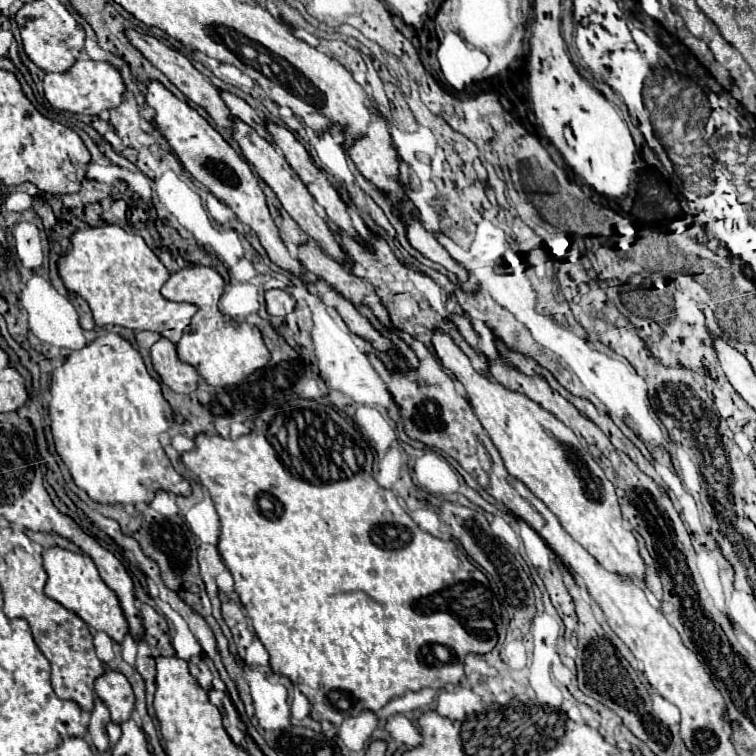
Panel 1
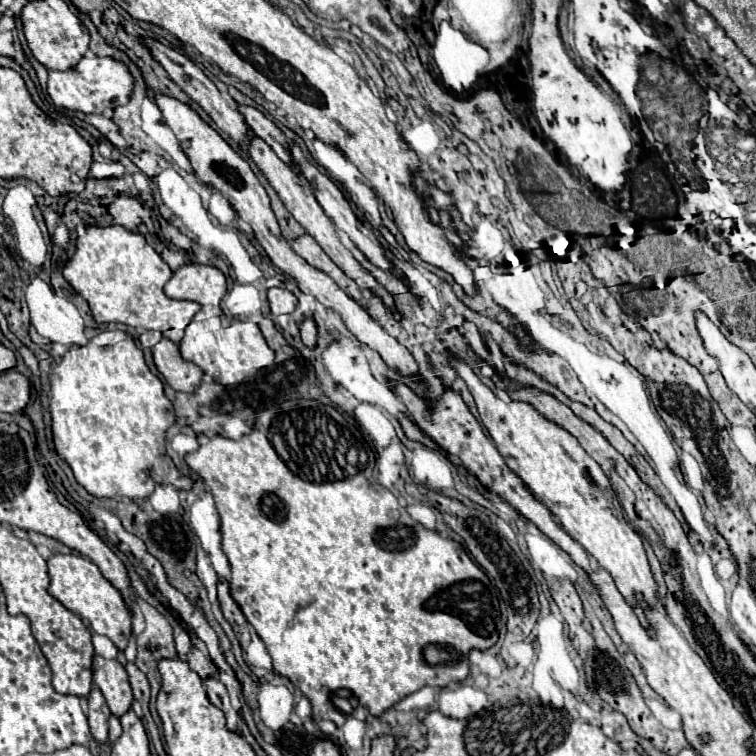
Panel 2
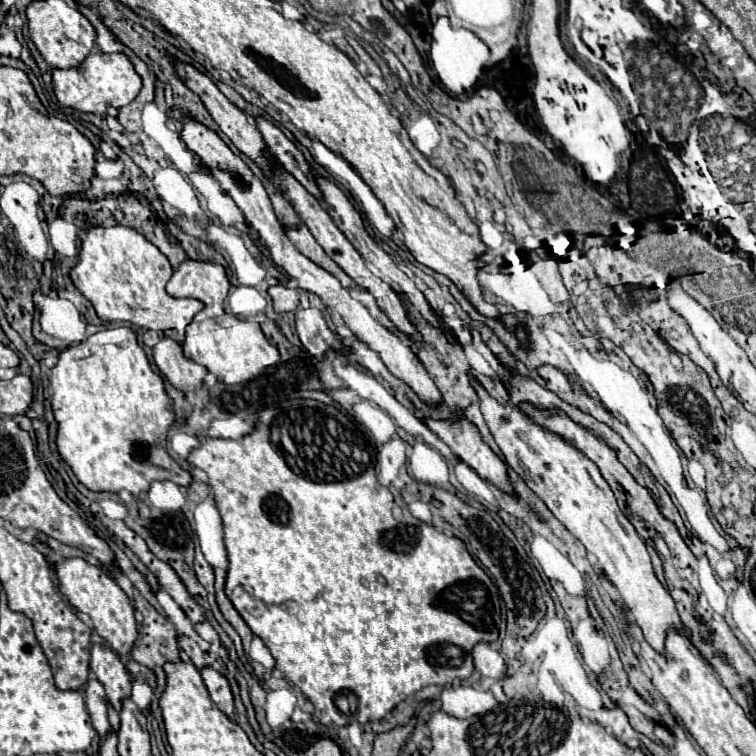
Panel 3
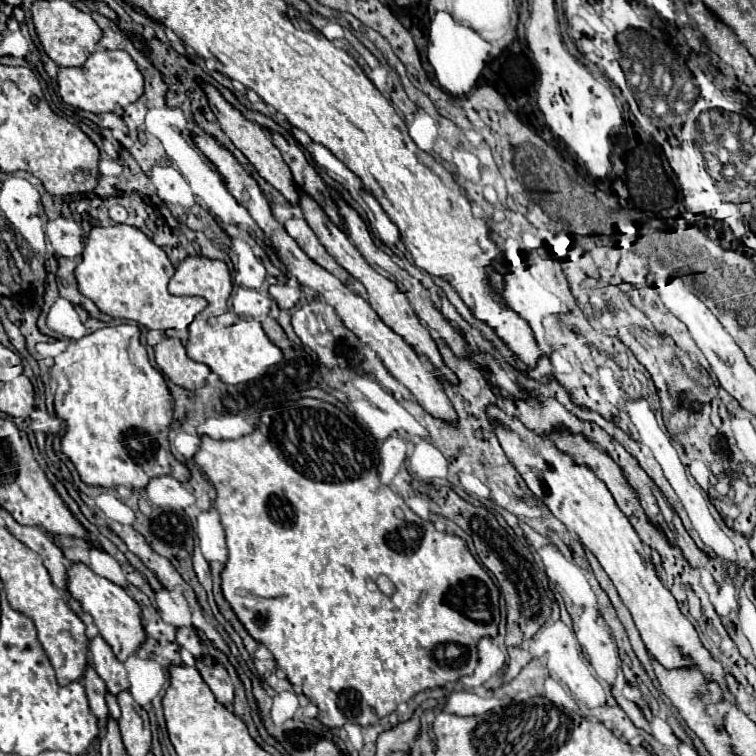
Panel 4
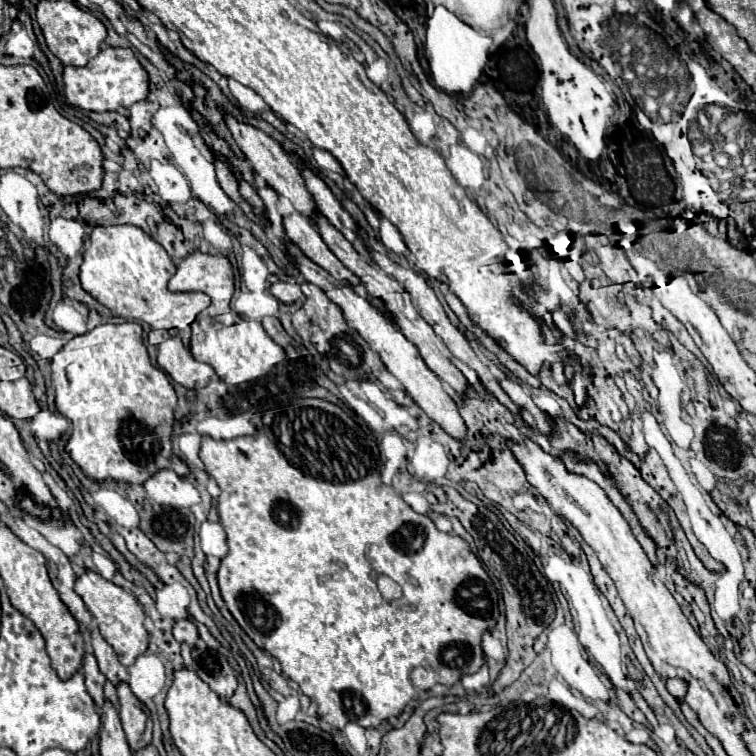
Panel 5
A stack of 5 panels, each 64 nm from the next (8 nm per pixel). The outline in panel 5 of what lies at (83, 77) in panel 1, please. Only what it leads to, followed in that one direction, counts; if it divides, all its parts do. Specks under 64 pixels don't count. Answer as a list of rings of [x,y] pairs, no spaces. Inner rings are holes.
[[[106,48],[100,50],[96,58],[92,58],[86,66],[66,66],[64,74],[64,94],[72,106],[92,110],[92,112],[108,112],[118,108],[128,108],[134,102],[140,102],[148,94],[148,74],[136,60],[130,48]]]

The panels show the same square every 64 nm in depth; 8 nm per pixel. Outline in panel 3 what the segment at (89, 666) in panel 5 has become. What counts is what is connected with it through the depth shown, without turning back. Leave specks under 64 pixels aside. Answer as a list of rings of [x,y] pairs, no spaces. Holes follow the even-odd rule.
[[[88,680],[88,686],[84,688],[84,696],[86,696],[86,710],[90,714],[92,726],[98,732],[100,738],[104,738],[110,732],[110,724],[108,724],[108,706],[106,706],[106,694],[102,692],[102,684],[98,684],[98,680]]]

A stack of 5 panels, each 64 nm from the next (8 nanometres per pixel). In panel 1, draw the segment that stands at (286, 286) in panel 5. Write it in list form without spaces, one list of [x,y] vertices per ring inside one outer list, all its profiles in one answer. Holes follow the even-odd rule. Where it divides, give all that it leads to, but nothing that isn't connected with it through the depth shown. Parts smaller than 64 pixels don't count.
[[[268,290],[266,292],[266,310],[270,316],[286,316],[294,310],[294,298],[284,290]]]

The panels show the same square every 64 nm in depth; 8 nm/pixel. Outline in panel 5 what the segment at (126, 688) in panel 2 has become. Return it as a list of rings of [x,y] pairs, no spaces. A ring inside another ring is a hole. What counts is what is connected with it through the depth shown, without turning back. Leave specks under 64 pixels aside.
[[[98,628],[92,632],[92,648],[94,648],[94,656],[98,660],[98,668],[100,672],[114,684],[118,686],[120,682],[128,682],[128,670],[120,664],[116,652],[110,648],[110,644],[102,638],[102,634],[98,632]]]

